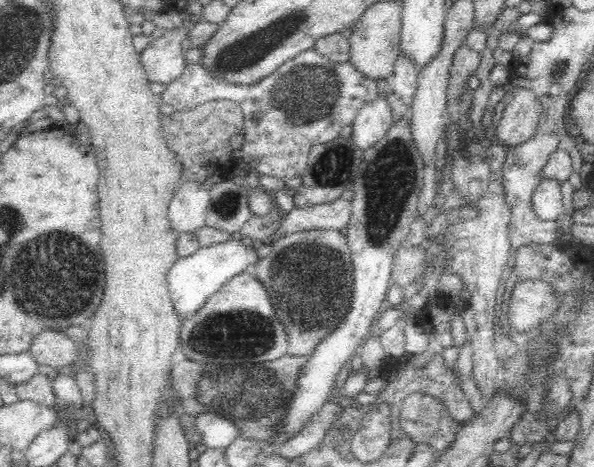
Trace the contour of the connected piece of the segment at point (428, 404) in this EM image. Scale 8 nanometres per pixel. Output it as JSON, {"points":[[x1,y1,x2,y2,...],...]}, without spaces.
{"points":[[412,395,400,405,400,429,415,443,431,445,440,451,451,444,459,422,449,416,440,400,428,395]]}

